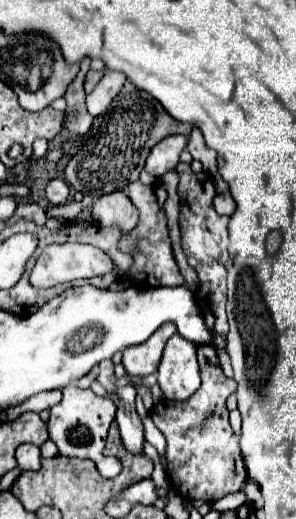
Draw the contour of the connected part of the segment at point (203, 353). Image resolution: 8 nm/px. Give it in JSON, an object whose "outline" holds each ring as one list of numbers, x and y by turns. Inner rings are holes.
{"outline":[[211,345,197,349,201,387,187,401,159,401,151,409,151,419,155,427,167,439,167,461,169,477,175,491,187,501,203,499,205,503,215,503,221,497,241,491,247,479,245,463,239,449,239,435,231,431,229,411,225,401,235,393,235,379,227,379,221,371,219,359]]}

